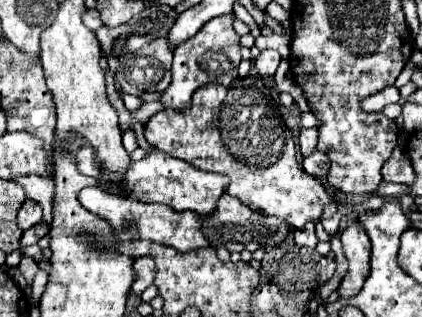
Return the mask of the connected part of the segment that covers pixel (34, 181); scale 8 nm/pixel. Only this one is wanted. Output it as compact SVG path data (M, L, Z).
M19 176L19 184L23 184L27 198L35 200L43 208L43 218L51 226L53 220L53 178L41 178L41 176Z

